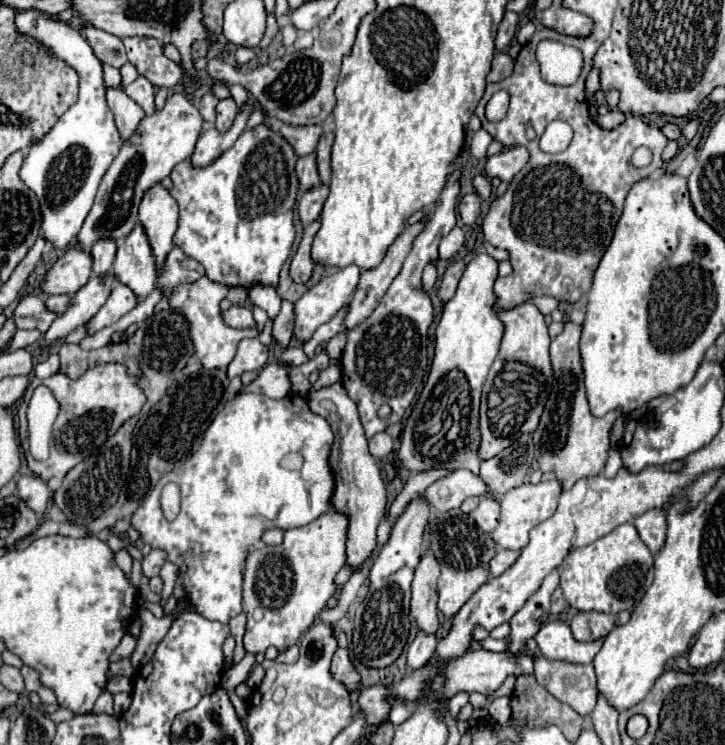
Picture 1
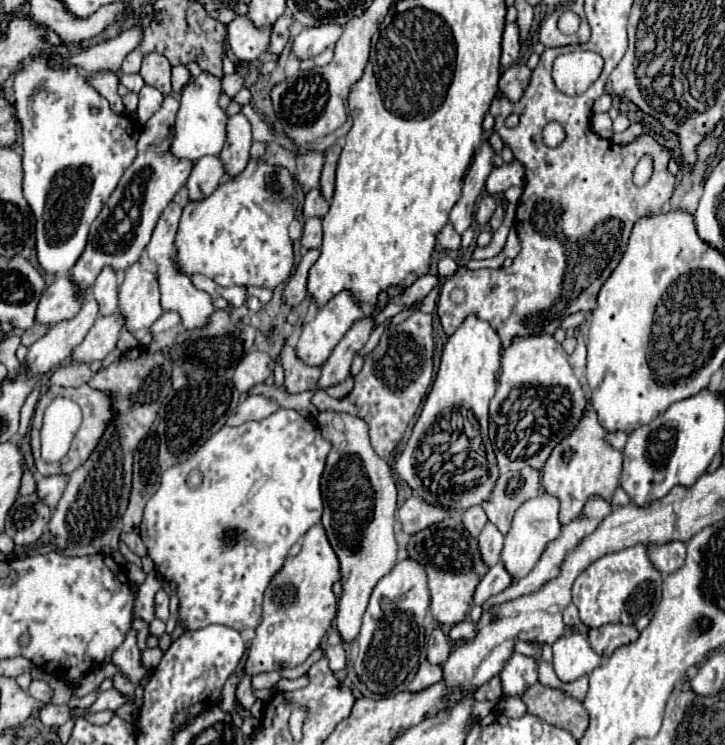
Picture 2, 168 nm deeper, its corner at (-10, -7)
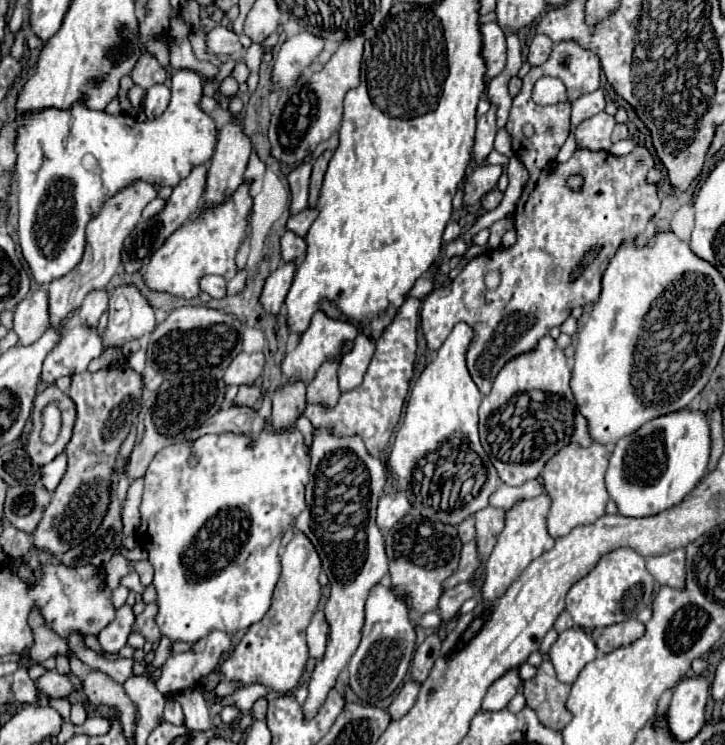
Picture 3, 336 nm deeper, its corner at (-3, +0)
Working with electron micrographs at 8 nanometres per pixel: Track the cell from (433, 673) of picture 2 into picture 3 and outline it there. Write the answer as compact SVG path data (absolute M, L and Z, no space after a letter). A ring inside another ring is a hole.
M407 681L399 695L393 699L393 703L389 705L387 713L391 715L391 719L401 719L403 715L407 715L407 711L415 705L415 699L417 699L417 693L419 693L419 683L413 683L413 681Z

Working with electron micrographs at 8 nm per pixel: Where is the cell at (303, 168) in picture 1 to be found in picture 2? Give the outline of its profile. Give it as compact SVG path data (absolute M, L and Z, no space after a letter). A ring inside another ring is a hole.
M314 188L314 190L308 190L306 192L306 202L304 202L304 216L310 218L310 216L324 216L328 212L330 204L328 200L322 198L322 192L320 188Z

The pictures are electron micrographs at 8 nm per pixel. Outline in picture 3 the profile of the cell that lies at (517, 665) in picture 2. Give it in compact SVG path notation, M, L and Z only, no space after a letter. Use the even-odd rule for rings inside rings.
M519 669L507 671L503 677L499 677L487 691L483 699L481 711L501 711L507 707L511 697L523 689L523 681L519 679Z

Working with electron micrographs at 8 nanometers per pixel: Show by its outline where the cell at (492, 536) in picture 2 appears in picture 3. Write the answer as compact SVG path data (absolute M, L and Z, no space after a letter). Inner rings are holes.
M475 541L465 543L463 549L461 549L459 567L457 567L457 571L449 579L443 581L443 589L451 589L451 587L455 587L459 583L469 581L471 575L473 575L473 571L477 569L477 565L479 565L479 559L477 559L477 545L475 545Z

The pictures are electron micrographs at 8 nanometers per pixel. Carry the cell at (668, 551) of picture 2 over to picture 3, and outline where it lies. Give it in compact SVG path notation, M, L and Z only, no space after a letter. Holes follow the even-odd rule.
M675 549L667 555L649 557L647 571L655 577L659 585L683 589L685 579L685 549Z

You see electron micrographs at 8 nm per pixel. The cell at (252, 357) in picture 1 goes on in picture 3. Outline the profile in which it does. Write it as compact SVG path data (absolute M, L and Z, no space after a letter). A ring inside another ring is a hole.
M239 353L225 369L223 381L227 385L253 385L265 365L263 353Z

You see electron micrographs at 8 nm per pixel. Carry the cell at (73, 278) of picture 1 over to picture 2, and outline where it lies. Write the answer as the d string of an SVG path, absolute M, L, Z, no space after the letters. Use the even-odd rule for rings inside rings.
M58 274L40 298L36 322L56 324L60 320L74 318L82 308L82 302L84 298L78 298L78 286L70 282L70 274Z

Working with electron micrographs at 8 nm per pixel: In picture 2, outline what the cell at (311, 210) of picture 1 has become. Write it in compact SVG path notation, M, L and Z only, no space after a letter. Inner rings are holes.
M306 218L304 234L302 234L302 246L306 250L322 246L322 218Z

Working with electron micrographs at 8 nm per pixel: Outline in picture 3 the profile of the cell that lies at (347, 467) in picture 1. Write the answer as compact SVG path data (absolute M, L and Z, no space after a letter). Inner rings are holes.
M327 429L313 433L309 483L305 489L307 509L297 515L295 527L311 539L321 557L321 569L331 583L331 595L325 605L325 617L329 623L327 651L317 661L309 677L309 695L303 703L305 719L313 719L319 707L325 703L329 691L335 687L339 673L349 663L355 647L361 639L365 623L365 601L373 585L377 585L389 571L385 541L375 525L375 509L385 485L385 465L371 457L359 437L335 437Z

